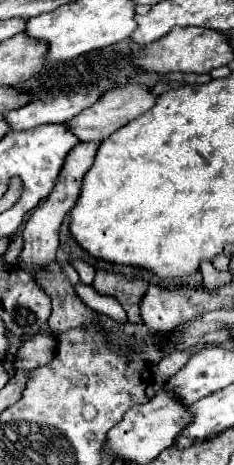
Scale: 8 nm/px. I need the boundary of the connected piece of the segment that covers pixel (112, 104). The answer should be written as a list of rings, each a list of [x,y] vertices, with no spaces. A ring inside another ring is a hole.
[[[128,84],[122,88],[108,90],[92,108],[88,108],[88,112],[82,112],[80,116],[76,116],[76,120],[70,120],[68,126],[80,138],[80,142],[94,142],[94,140],[102,142],[118,128],[126,126],[128,122],[132,122],[140,114],[148,112],[154,104],[156,104],[156,96],[150,92],[150,88],[146,88],[142,84]]]

